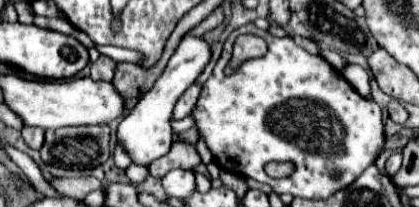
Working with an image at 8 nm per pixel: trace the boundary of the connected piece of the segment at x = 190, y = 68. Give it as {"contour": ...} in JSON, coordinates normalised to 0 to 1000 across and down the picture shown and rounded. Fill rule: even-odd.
{"contour":[[[444,169],[430,198],[430,217],[420,227],[415,266],[406,275],[391,353],[368,401],[368,420],[286,585],[282,633],[277,633],[277,671],[282,671],[282,700],[291,700],[291,720],[310,749],[315,787],[353,807],[368,768],[401,739],[401,720],[411,700],[411,614],[406,614],[411,527],[415,527],[425,469],[468,391],[477,343],[492,324],[496,285],[501,285],[501,227],[492,217],[492,198],[477,179]]]}

